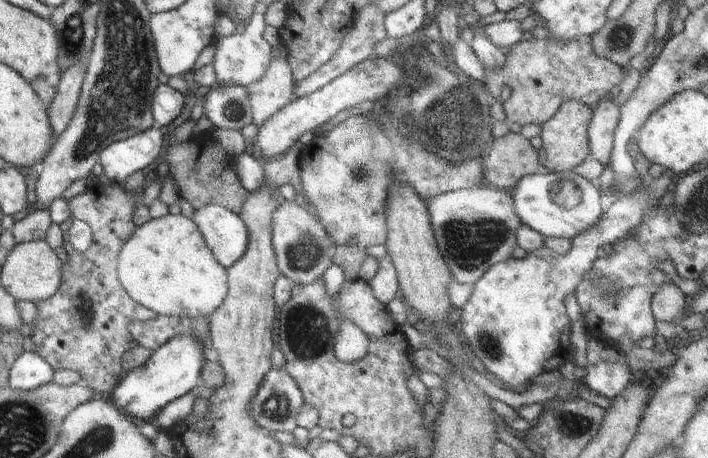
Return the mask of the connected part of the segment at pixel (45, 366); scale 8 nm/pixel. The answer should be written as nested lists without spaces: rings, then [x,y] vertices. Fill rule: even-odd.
[[[26,351],[12,366],[9,386],[24,392],[52,381],[54,369],[38,353]]]

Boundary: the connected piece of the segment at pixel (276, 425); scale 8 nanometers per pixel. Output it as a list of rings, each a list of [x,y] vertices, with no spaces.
[[[270,368],[259,382],[257,393],[251,398],[249,412],[258,426],[267,431],[291,432],[297,427],[298,413],[304,399],[296,381],[284,370]]]

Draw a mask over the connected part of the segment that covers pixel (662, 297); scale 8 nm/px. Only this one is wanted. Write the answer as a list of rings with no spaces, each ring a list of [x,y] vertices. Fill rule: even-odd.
[[[675,284],[662,285],[651,300],[651,311],[655,320],[672,322],[681,318],[688,306],[687,296]]]

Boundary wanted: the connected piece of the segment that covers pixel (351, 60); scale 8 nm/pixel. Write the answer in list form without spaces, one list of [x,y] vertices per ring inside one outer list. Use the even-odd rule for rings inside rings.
[[[370,1],[365,7],[362,7],[356,18],[356,22],[354,22],[353,27],[343,38],[340,48],[336,51],[336,54],[316,72],[309,74],[304,80],[295,82],[293,98],[297,99],[308,96],[311,92],[322,88],[325,84],[328,84],[337,76],[344,74],[347,70],[350,70],[355,64],[375,56],[374,46],[376,46],[378,42],[382,42],[382,40],[387,38],[387,32],[385,31],[385,24],[383,21],[384,17],[385,13],[378,8],[374,1]]]

